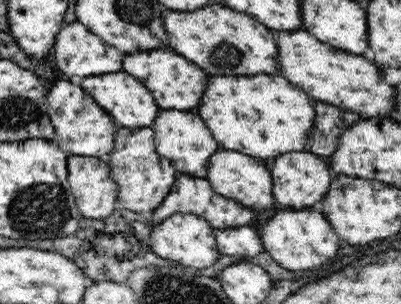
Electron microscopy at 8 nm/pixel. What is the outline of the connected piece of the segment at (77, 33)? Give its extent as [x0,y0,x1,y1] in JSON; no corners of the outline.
[51,21,123,80]

